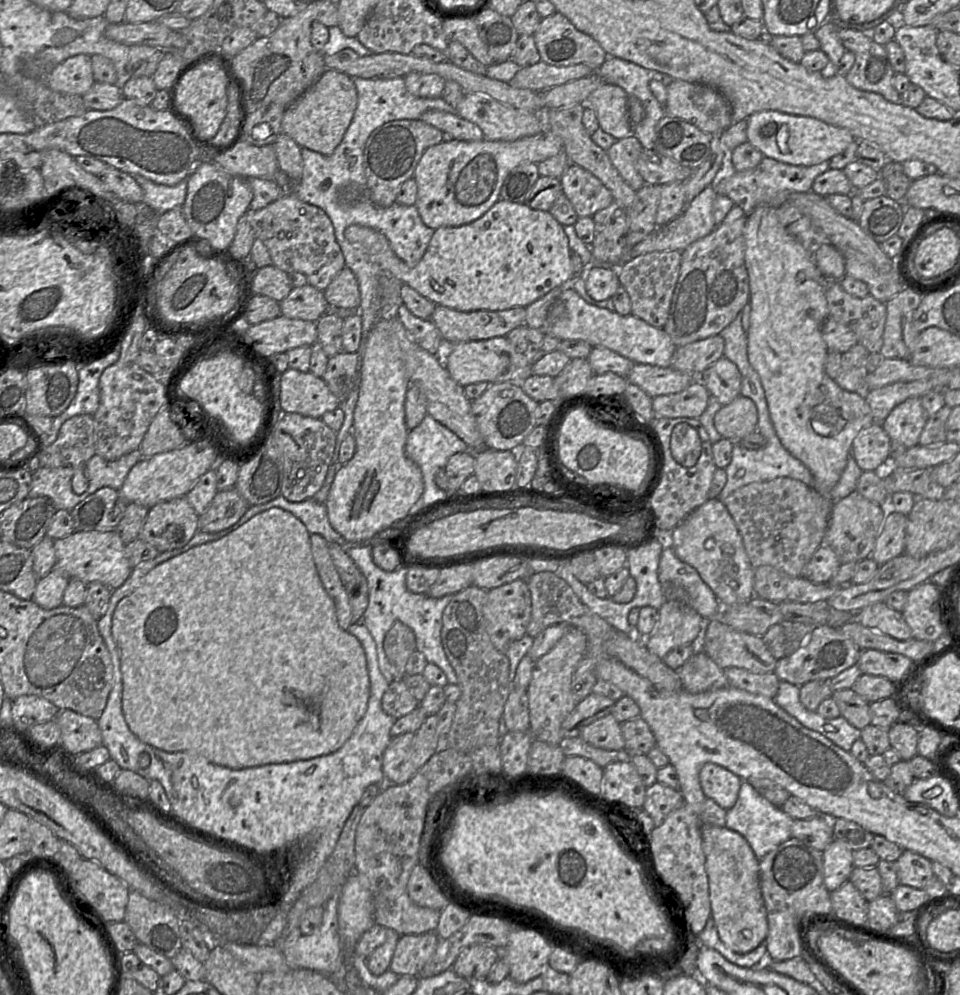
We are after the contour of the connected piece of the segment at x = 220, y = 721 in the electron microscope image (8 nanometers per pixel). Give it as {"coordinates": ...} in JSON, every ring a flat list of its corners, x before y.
{"coordinates":[[271,508,228,535,197,545,157,565,131,594,118,602,112,616,112,635,119,649,123,676,122,711,129,729,142,742,166,752,195,752,217,765,243,769,327,755,349,739,367,710,370,680,366,656,360,641,338,624,334,601,326,592,314,563,310,535,292,513]]}

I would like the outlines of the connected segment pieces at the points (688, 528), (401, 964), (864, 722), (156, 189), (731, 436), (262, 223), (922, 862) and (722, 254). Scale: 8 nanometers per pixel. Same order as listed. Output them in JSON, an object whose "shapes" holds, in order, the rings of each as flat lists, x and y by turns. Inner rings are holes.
{"shapes":[[[708,499,704,504,689,514,670,532,666,546,671,546,679,560,692,566,698,572,701,579,713,591,722,607,728,608,734,605,740,605,754,597,754,568,748,559,741,534,734,520,719,499]],[[436,931,400,936,389,969,399,976,417,976,434,954,439,940]],[[851,688,834,691,831,698,837,704,840,715,855,728,862,730,871,723,870,703]],[[132,175,143,190,143,202,159,215,182,206,186,200,187,178,173,186,157,184,141,175]],[[742,395,722,406,714,416,714,426,723,438,739,442,757,428,755,403]],[[285,194,259,210,248,209,246,216,255,237,268,248,273,265,286,273,303,273,308,284,315,288,324,291,346,267,327,214,317,206,300,201,294,194]],[[903,850,896,861,899,884,924,889,934,876,931,862,913,851]],[[735,205,710,234,681,252,680,274,663,327,676,347,719,334,749,302,749,277,745,266,746,220,743,209]]]}

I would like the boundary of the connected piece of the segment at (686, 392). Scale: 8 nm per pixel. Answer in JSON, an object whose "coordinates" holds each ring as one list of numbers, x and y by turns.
{"coordinates":[[694,379,683,391,660,395,652,399,655,419,697,418,705,411,710,393,705,385]]}

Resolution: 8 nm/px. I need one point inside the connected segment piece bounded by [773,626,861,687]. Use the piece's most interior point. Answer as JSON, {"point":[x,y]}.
{"point":[826,653]}

